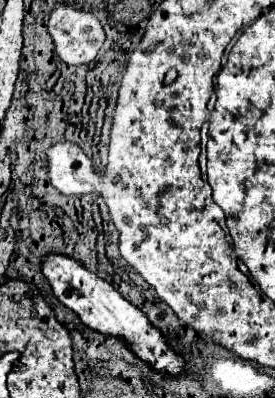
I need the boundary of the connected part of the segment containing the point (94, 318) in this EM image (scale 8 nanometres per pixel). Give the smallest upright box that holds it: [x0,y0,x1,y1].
[42,252,184,376]

